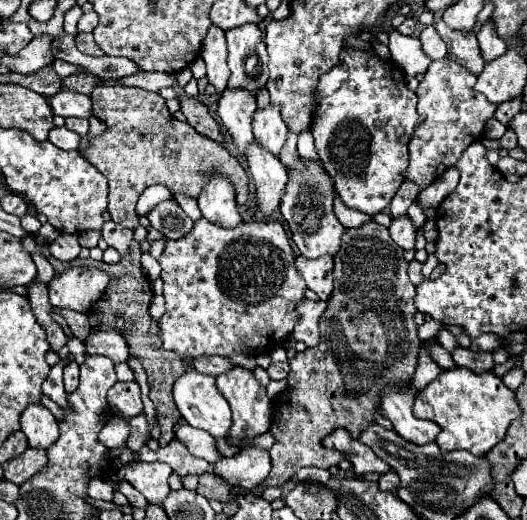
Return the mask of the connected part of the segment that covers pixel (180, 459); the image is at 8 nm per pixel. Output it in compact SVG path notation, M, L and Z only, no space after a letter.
M172 439L166 447L160 447L158 451L152 451L148 447L142 447L140 451L141 461L162 461L168 463L172 467L172 471L180 477L190 475L190 473L206 473L212 469L212 465L206 459L198 459L194 457L184 443L180 443L178 439Z

